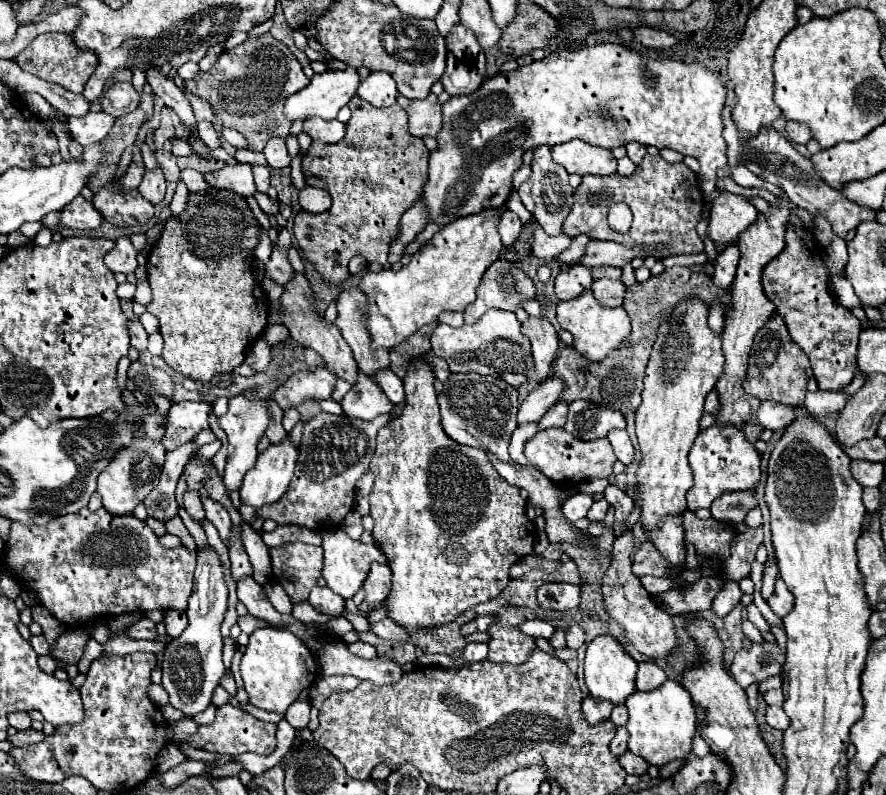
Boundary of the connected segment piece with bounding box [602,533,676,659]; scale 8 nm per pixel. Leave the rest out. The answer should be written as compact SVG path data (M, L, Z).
M632 533L616 537L614 549L612 549L612 565L606 571L604 581L602 581L604 605L606 605L608 615L618 621L618 625L624 629L626 637L630 639L630 643L640 653L644 653L644 655L648 655L652 659L664 659L676 647L674 625L672 625L670 615L654 605L652 597L644 591L644 587L640 585L638 577L632 575L632 559L630 559L632 547L634 547Z

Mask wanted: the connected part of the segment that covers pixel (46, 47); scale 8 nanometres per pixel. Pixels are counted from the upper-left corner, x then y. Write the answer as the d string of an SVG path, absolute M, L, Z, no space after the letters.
M44 33L38 35L18 57L16 63L20 65L20 69L50 81L50 83L58 83L64 89L72 91L72 93L82 93L86 81L90 79L90 75L94 73L94 69L98 67L98 59L92 51L80 51L72 41L70 35L66 33Z

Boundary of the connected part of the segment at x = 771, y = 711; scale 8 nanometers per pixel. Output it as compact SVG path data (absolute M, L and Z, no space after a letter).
M766 707L766 723L772 729L786 731L788 729L788 715L784 713L782 707Z

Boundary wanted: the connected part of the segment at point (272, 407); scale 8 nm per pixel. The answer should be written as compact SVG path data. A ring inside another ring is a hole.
M272 399L266 403L266 409L270 411L270 423L268 423L268 429L266 429L266 437L272 443L280 443L286 437L286 431L282 427L282 415L284 415L284 411Z

